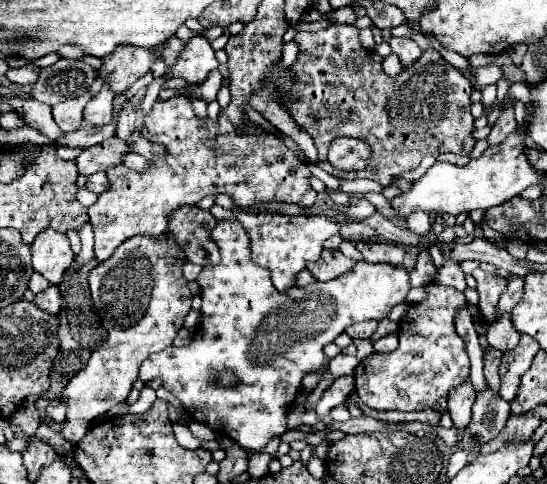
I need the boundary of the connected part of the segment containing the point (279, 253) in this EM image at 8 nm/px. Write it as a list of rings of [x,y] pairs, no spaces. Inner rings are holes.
[[[355,199],[347,209],[341,211],[345,215],[345,221],[337,221],[335,217],[323,215],[283,215],[283,213],[269,213],[269,211],[255,211],[255,213],[233,213],[225,211],[219,205],[211,207],[211,213],[215,219],[239,219],[241,225],[247,229],[251,237],[251,255],[257,265],[263,265],[271,271],[273,285],[279,293],[285,293],[287,289],[295,287],[297,273],[307,267],[307,263],[317,261],[323,251],[323,241],[331,235],[337,235],[339,229],[345,223],[351,221],[363,221],[369,215],[375,213],[375,207],[367,199]],[[305,263],[305,265],[303,265]]]

